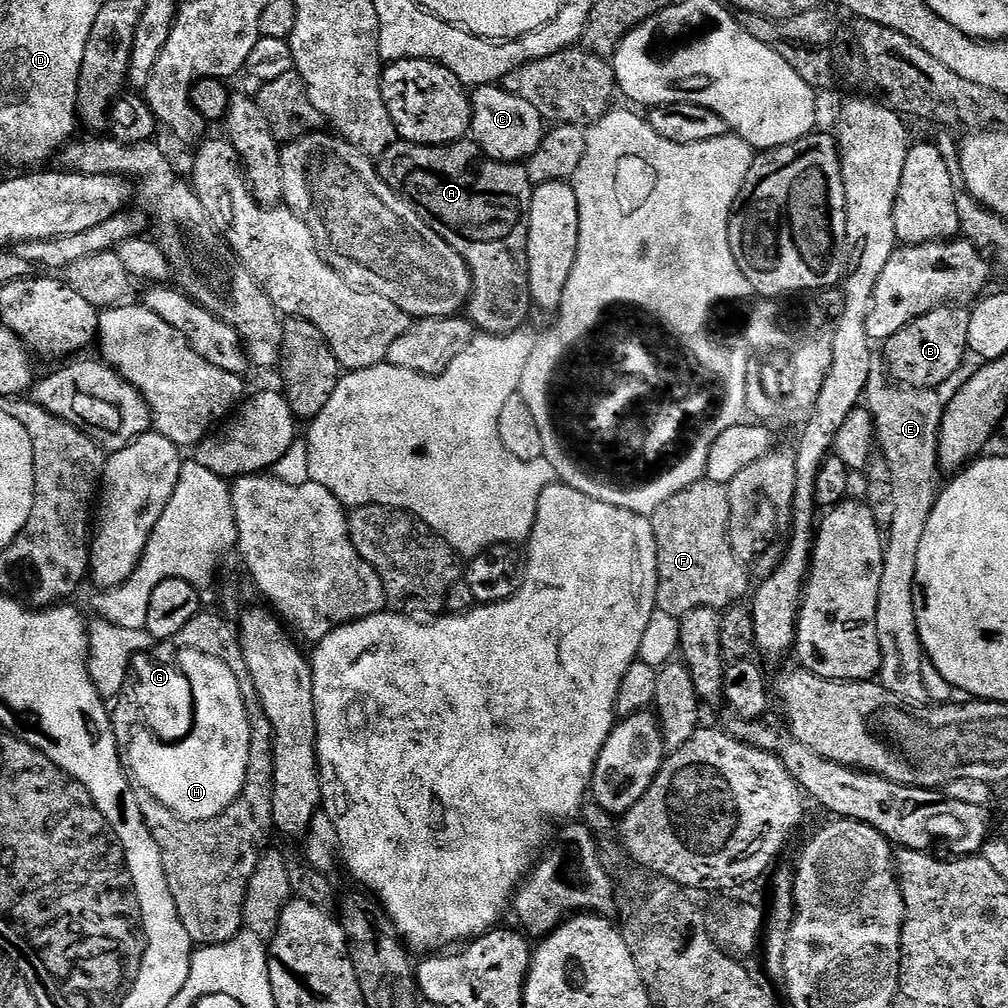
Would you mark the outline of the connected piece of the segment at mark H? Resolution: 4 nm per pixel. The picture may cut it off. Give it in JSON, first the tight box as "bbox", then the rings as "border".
{"bbox":[131,652,253,822],"border":[[[201,652],[198,660],[200,668],[196,672],[200,672],[200,694],[196,694],[196,700],[200,700],[200,728],[196,728],[196,736],[192,736],[188,744],[180,744],[180,748],[164,748],[164,744],[156,744],[152,736],[136,736],[136,744],[132,744],[131,759],[135,774],[140,778],[139,787],[148,791],[153,796],[149,797],[159,807],[168,809],[173,817],[193,822],[213,820],[215,816],[225,812],[244,793],[249,771],[253,767],[252,724],[248,721],[248,708],[244,705],[240,680],[232,673],[233,665],[217,656]]]}

